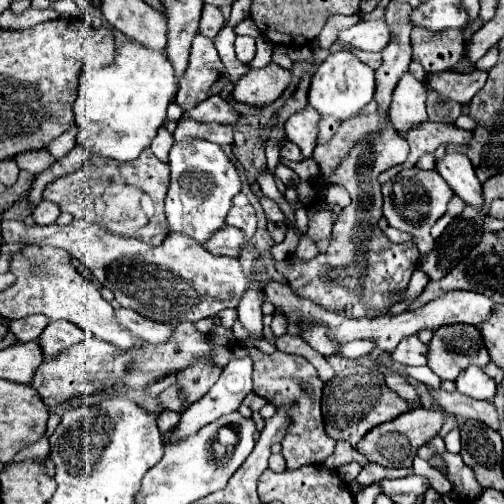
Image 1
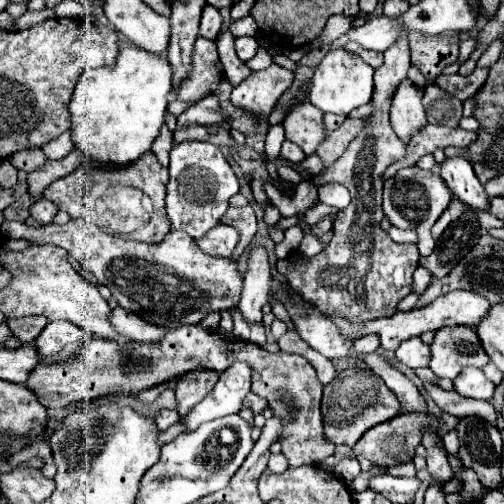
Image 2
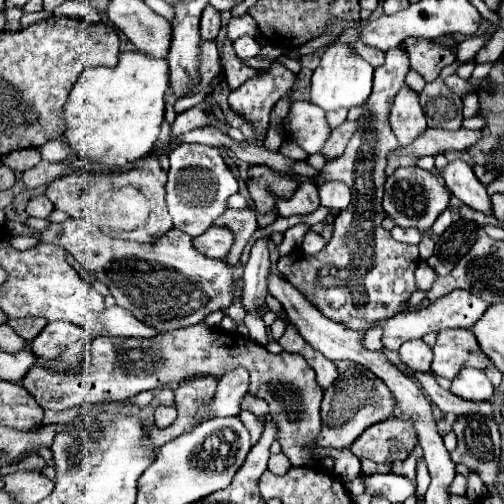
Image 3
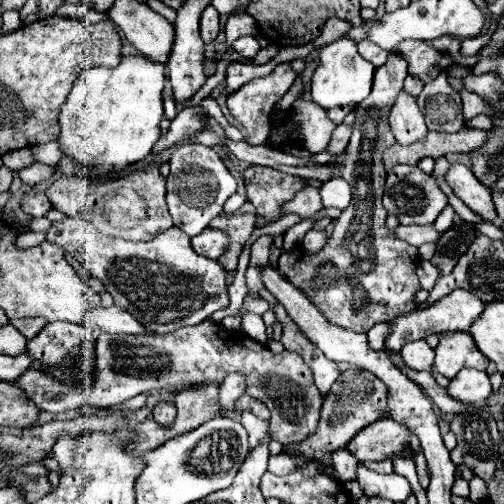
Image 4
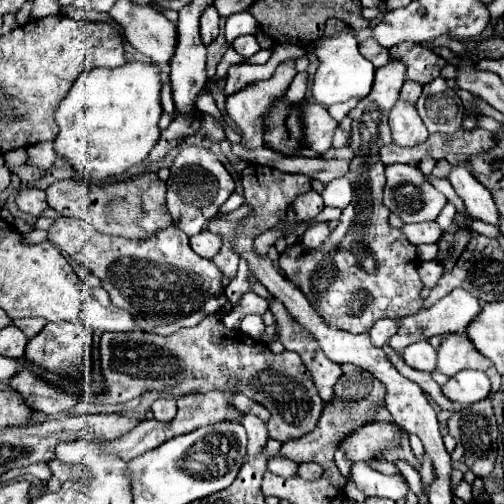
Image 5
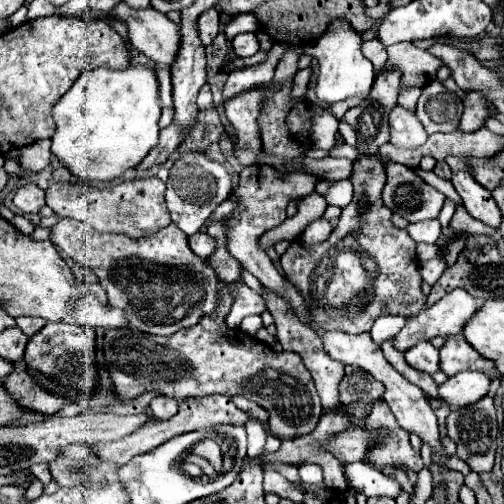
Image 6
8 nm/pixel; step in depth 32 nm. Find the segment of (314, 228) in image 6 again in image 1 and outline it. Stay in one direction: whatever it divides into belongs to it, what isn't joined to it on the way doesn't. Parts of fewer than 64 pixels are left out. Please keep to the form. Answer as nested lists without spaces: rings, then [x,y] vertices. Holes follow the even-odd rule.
[[[304,234],[302,240],[300,240],[300,244],[298,244],[298,248],[296,248],[296,254],[294,254],[294,256],[298,256],[300,260],[310,260],[310,258],[314,258],[318,252],[320,252],[320,250],[318,250],[318,244]]]

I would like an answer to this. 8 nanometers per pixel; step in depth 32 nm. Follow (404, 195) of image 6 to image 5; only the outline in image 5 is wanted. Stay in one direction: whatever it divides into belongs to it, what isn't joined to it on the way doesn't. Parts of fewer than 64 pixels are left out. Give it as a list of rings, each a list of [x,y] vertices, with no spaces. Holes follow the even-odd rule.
[[[390,164],[386,166],[386,186],[384,186],[384,206],[398,214],[406,224],[410,222],[430,222],[436,220],[440,210],[446,204],[446,196],[438,192],[418,168],[406,164]]]

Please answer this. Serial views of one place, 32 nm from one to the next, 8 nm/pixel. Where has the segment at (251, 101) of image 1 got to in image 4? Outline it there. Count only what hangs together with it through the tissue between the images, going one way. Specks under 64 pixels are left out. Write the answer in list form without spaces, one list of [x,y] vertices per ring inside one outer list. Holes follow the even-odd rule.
[[[286,62],[286,64],[276,66],[276,72],[272,72],[272,76],[266,76],[266,78],[260,78],[260,80],[252,80],[250,84],[244,84],[244,88],[240,88],[234,94],[228,96],[228,100],[226,100],[228,112],[246,128],[248,136],[244,140],[248,144],[252,144],[252,146],[266,144],[268,134],[270,134],[270,114],[272,114],[276,102],[288,92],[288,88],[292,86],[294,78],[296,78],[296,72],[292,70],[290,62]]]

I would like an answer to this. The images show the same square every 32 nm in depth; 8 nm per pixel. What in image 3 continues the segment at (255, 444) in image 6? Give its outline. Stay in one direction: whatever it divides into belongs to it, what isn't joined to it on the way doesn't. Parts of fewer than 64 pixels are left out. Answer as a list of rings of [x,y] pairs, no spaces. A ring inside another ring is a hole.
[[[240,412],[240,420],[242,420],[242,424],[250,430],[250,442],[252,442],[252,446],[254,446],[254,444],[260,440],[266,424],[260,422],[252,412]]]

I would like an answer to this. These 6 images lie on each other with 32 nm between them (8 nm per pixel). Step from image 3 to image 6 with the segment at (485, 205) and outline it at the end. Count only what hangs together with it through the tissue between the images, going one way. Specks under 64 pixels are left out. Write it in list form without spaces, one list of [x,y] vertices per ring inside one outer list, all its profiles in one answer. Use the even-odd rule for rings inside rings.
[[[454,172],[452,184],[454,184],[456,192],[460,194],[462,206],[468,210],[470,216],[478,218],[480,222],[484,222],[486,226],[492,226],[492,228],[500,226],[502,214],[500,214],[494,198],[490,196],[490,192],[486,188],[480,188],[480,184],[476,184],[476,180],[472,180],[472,176],[468,176],[468,172]]]

